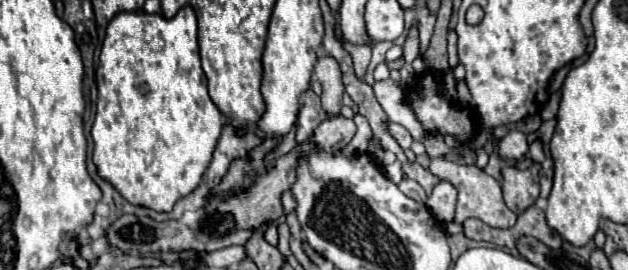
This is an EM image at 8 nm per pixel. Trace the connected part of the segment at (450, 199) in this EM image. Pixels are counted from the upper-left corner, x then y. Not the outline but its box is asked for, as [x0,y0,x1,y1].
[426,180,458,222]

